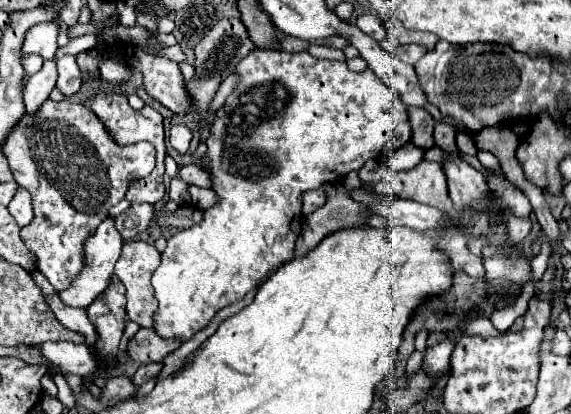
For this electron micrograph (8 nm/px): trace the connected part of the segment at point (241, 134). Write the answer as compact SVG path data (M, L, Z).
M252 50L250 56L246 56L238 66L236 72L242 76L242 82L238 84L238 88L226 98L224 106L218 108L216 118L210 126L210 136L206 140L208 144L208 158L212 160L212 180L214 180L214 190L220 196L220 202L214 204L212 208L208 208L204 212L204 220L188 230L182 230L178 234L174 234L168 240L166 250L162 252L162 264L158 266L158 270L152 276L152 286L158 298L158 310L154 314L154 330L158 336L162 338L178 338L182 342L190 340L194 334L198 334L202 328L208 326L208 322L214 318L214 314L228 306L228 304L236 304L240 302L250 290L254 290L262 278L266 278L266 274L270 274L272 270L276 270L278 266L282 266L284 262L288 262L294 254L294 246L296 240L302 232L302 202L300 196L304 190L312 190L312 188L320 188L324 182L336 182L336 180L344 180L346 174L350 170L360 170L362 164L368 158L376 158L382 156L388 150L394 150L392 146L400 148L406 142L410 142L410 124L408 124L408 114L406 114L406 106L400 100L400 96L388 88L372 70L364 70L364 72L352 72L348 70L346 62L336 62L336 60L318 60L308 52L298 52L298 54L286 54L282 50Z

